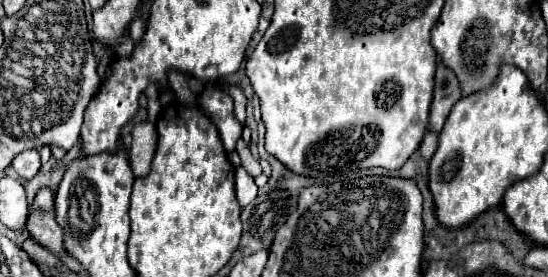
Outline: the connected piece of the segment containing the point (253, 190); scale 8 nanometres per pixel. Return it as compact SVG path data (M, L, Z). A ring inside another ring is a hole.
M237 167L235 187L237 187L237 199L239 199L241 207L247 207L247 205L257 197L257 185L255 185L255 181L247 175L247 171L245 171L243 167Z

